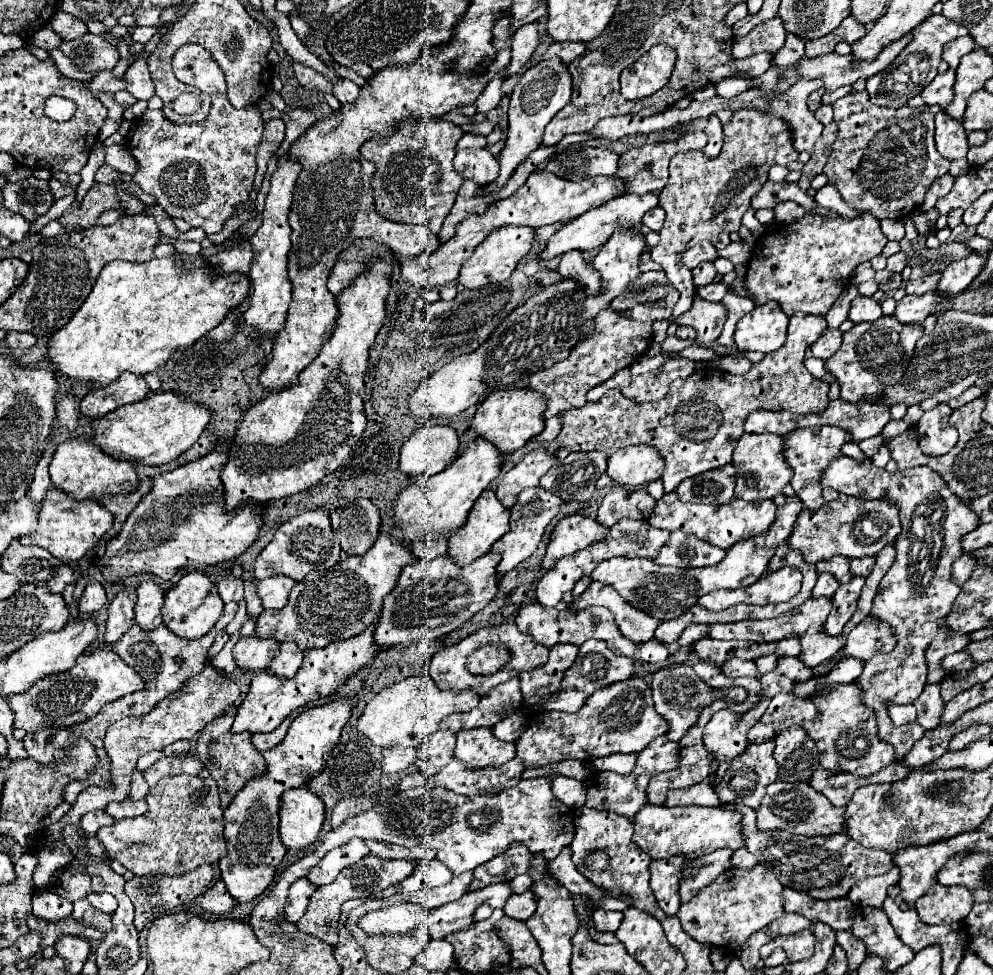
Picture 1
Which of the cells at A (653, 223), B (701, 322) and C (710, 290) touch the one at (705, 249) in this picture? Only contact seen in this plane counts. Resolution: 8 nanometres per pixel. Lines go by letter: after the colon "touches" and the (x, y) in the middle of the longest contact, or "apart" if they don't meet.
A: apart
B: apart
C: apart

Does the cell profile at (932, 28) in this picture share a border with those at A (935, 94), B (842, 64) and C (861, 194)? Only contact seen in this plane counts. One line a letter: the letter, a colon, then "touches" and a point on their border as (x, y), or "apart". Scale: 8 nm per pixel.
A: touches (927, 84)
B: touches (893, 60)
C: touches (879, 104)

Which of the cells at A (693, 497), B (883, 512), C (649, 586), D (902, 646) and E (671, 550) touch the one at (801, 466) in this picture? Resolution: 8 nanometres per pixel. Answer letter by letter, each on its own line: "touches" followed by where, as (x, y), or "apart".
A: apart
B: touches (813, 509)
C: touches (800, 500)
D: touches (824, 469)
E: apart

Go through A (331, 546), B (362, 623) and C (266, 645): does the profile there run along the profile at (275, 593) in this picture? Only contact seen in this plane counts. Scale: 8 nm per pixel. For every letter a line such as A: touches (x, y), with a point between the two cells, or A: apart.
A: touches (279, 575)
B: touches (286, 601)
C: apart

